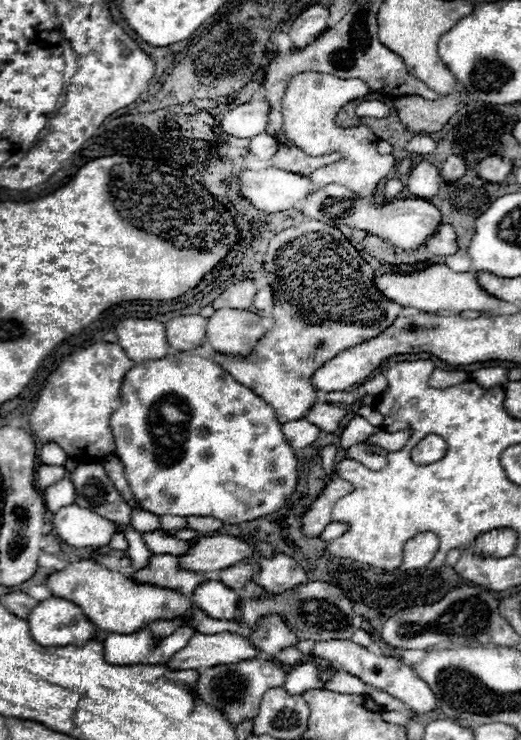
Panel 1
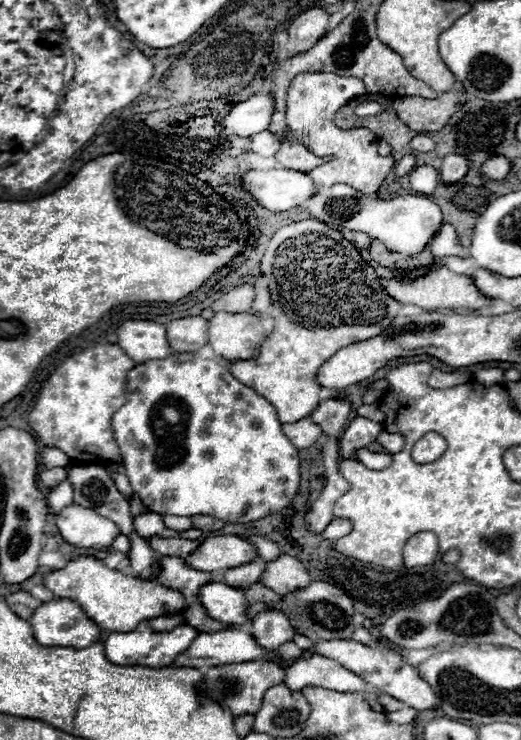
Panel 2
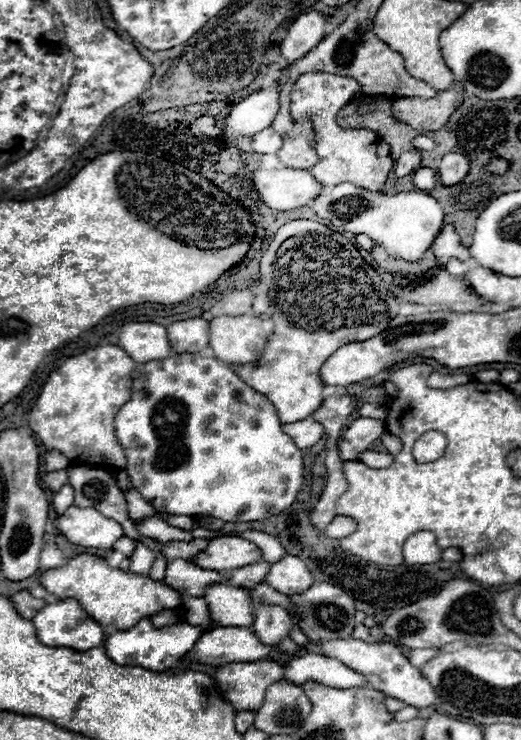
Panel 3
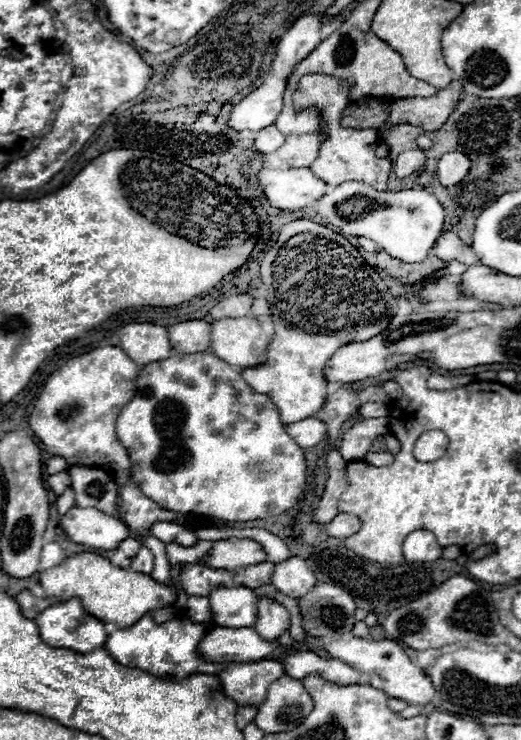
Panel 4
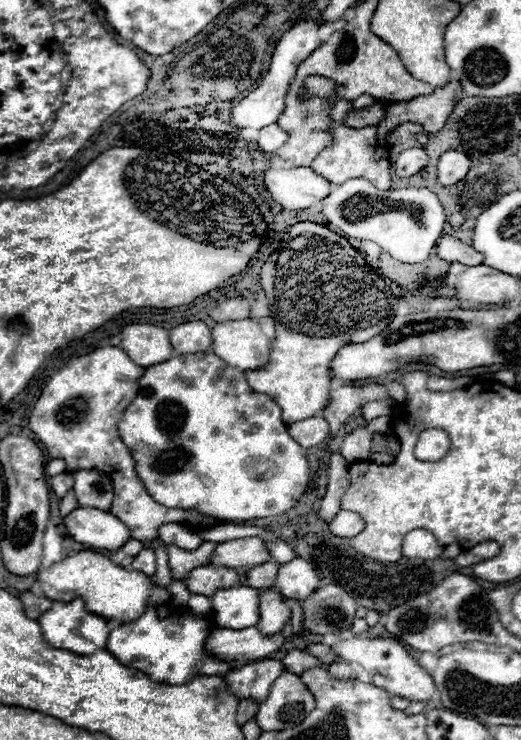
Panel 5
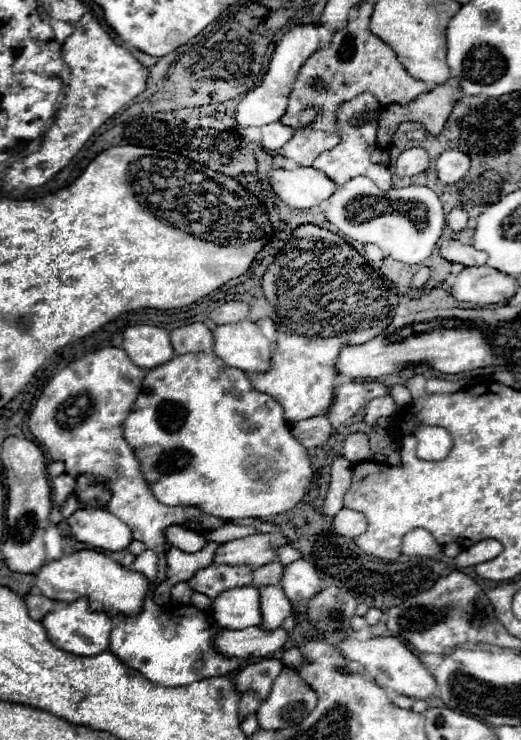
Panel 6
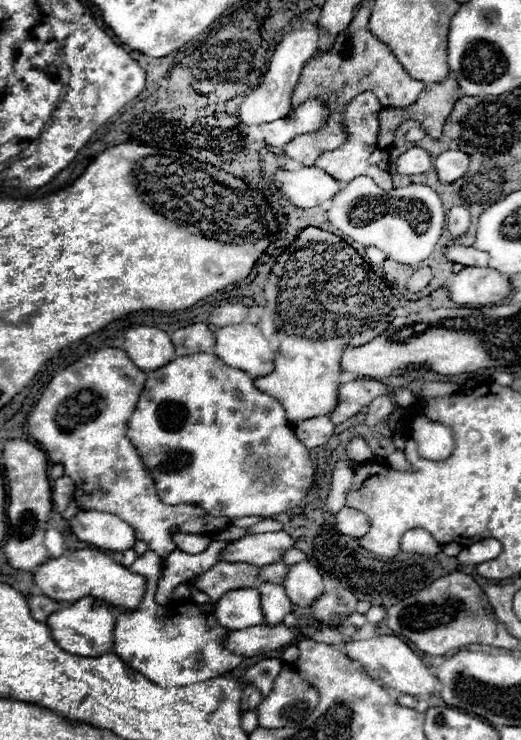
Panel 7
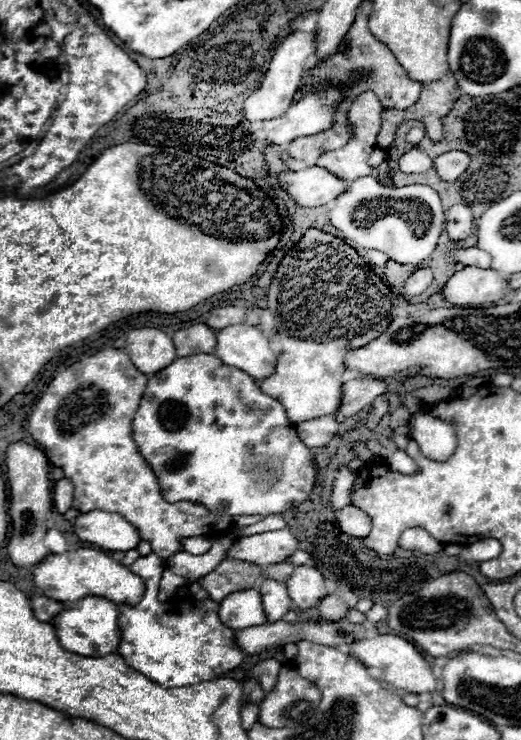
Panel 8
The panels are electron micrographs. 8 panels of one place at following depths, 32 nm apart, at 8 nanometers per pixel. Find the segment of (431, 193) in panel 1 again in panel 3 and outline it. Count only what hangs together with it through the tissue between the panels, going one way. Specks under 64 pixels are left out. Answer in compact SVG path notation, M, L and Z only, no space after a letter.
M418 168L414 174L414 184L416 184L416 188L420 188L420 190L432 190L434 188L434 172L432 170L428 170L428 168Z

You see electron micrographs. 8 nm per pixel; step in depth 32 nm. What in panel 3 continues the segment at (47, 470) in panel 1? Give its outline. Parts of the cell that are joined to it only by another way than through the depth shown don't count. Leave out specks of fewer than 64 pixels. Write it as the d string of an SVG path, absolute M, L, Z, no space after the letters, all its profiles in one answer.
M58 470L58 472L44 472L42 474L42 486L58 492L64 484L68 484L68 472L66 470Z

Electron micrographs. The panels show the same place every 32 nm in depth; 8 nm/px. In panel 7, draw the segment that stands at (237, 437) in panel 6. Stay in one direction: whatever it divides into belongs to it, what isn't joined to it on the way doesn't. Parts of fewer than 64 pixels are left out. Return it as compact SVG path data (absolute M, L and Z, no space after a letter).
M214 354L180 356L172 364L150 372L128 428L130 440L156 480L156 490L164 504L192 502L214 516L228 518L274 516L296 508L314 482L310 452L296 438L282 404L260 392L246 372L228 368Z

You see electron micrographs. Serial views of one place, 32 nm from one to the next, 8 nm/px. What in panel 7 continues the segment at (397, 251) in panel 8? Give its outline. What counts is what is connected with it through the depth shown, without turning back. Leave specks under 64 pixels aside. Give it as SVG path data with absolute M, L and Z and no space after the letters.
M368 176L348 182L342 192L332 198L328 220L346 240L354 240L364 248L374 246L400 264L418 264L426 260L446 226L442 202L430 186L410 184L404 188L382 190Z

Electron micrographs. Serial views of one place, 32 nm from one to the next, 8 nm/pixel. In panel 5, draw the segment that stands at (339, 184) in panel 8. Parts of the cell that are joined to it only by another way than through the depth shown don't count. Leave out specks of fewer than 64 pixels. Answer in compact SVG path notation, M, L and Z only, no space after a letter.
M292 168L264 172L264 184L272 198L290 210L304 210L322 202L330 192L332 184L316 174L312 168Z

